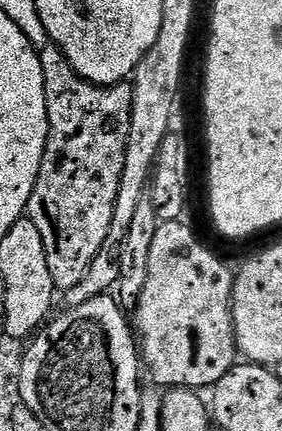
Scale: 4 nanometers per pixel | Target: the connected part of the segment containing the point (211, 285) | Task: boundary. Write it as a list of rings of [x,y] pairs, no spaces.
[[[184,221],[160,223],[158,230],[155,232],[155,238],[152,241],[150,260],[147,265],[147,284],[143,284],[143,292],[141,298],[137,302],[137,308],[132,315],[131,322],[135,327],[136,337],[139,339],[139,353],[144,369],[147,371],[154,383],[162,388],[188,388],[198,392],[211,388],[219,380],[223,380],[223,376],[227,376],[227,372],[231,369],[239,358],[237,349],[237,341],[235,340],[235,328],[233,327],[233,279],[234,271],[228,270],[199,239],[193,235],[193,230],[189,226],[184,226]]]

